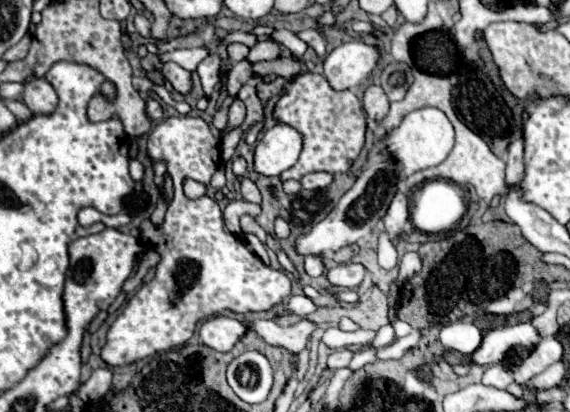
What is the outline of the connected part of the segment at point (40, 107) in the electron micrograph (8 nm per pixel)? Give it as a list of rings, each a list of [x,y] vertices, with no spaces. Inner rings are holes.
[[[28,79],[24,83],[24,103],[34,115],[54,113],[58,105],[58,95],[46,79]]]

